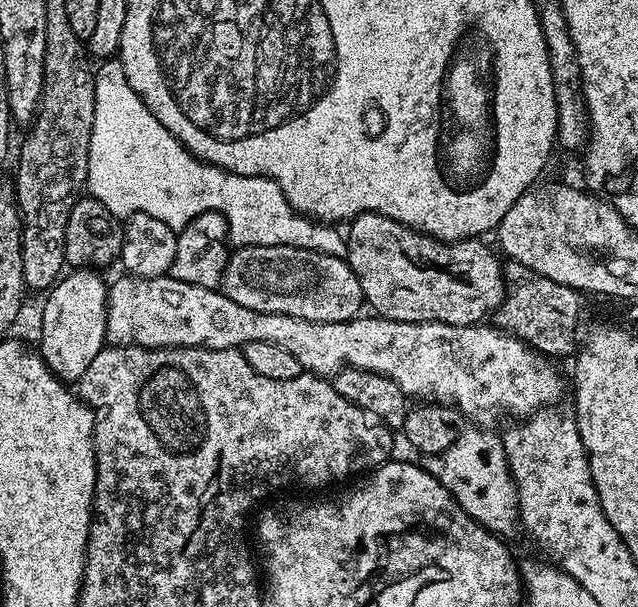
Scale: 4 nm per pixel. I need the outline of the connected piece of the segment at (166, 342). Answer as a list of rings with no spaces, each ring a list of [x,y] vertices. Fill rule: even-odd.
[[[134,274],[120,275],[120,280],[116,284],[110,285],[107,293],[107,344],[118,346],[120,348],[237,348],[242,349],[243,345],[249,342],[273,342],[277,346],[281,346],[285,350],[289,350],[289,354],[293,354],[293,358],[297,358],[297,362],[301,362],[301,366],[308,373],[322,376],[324,378],[334,377],[336,374],[344,371],[346,368],[359,368],[362,372],[375,372],[378,376],[387,376],[391,380],[396,380],[403,395],[408,398],[423,400],[419,402],[441,402],[437,400],[452,400],[450,402],[464,417],[476,416],[480,420],[480,425],[487,426],[494,416],[503,416],[508,412],[511,416],[519,416],[518,418],[526,418],[533,412],[538,412],[540,408],[555,406],[560,403],[559,399],[563,396],[563,380],[559,377],[559,372],[554,368],[552,361],[548,359],[542,352],[536,352],[531,345],[526,344],[523,340],[519,340],[510,332],[492,326],[487,322],[477,324],[467,324],[466,326],[457,326],[456,324],[414,324],[413,322],[397,322],[396,320],[384,320],[374,314],[364,315],[362,318],[354,320],[346,320],[345,322],[309,322],[305,318],[293,318],[289,314],[265,314],[257,310],[249,310],[249,306],[241,306],[237,302],[233,302],[227,297],[222,290],[214,288],[202,288],[196,284],[189,282],[181,282],[180,280],[171,279],[170,275],[158,276],[150,280],[149,278],[141,278]]]

